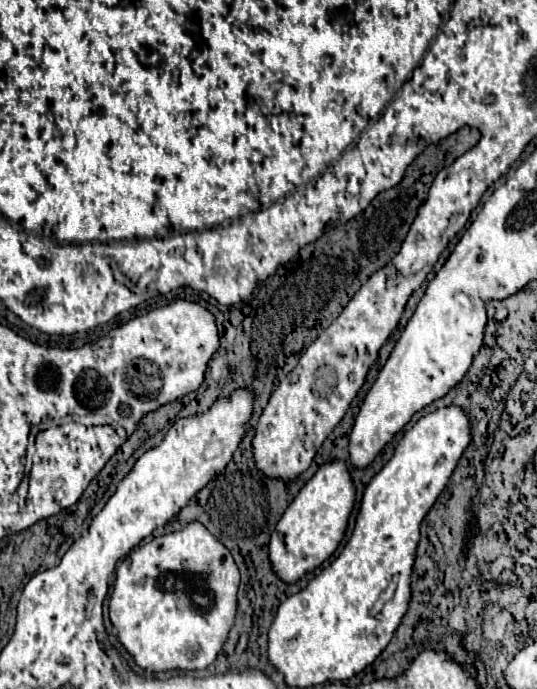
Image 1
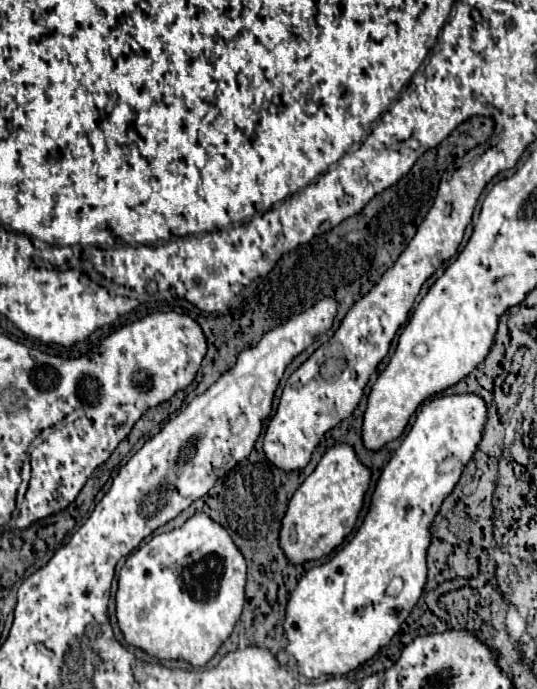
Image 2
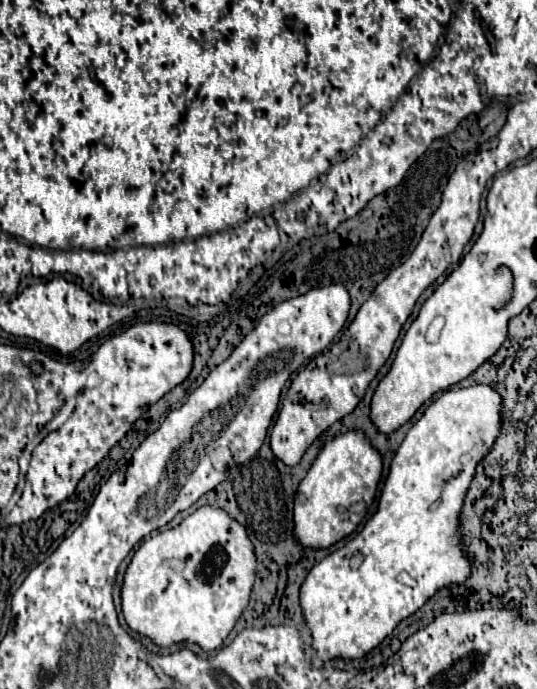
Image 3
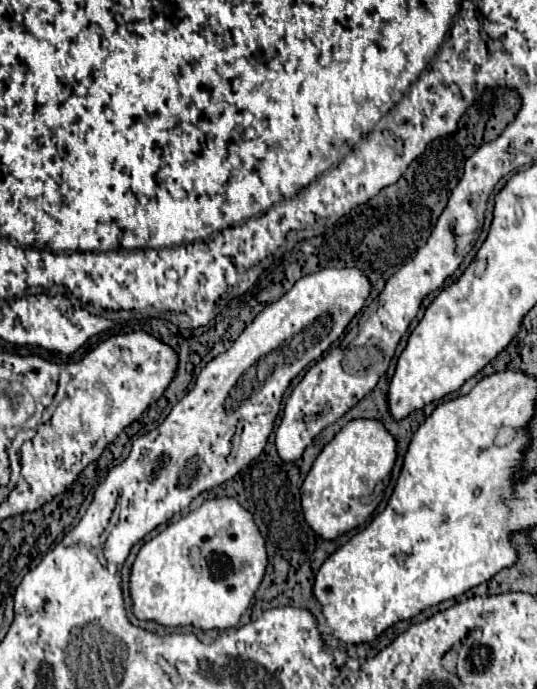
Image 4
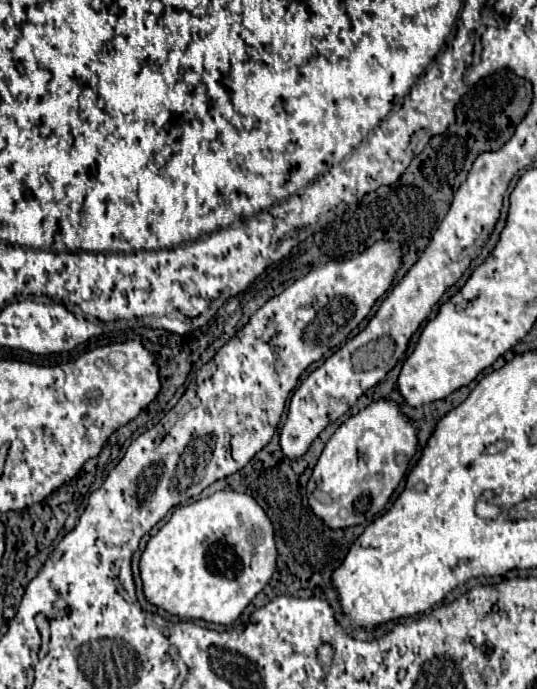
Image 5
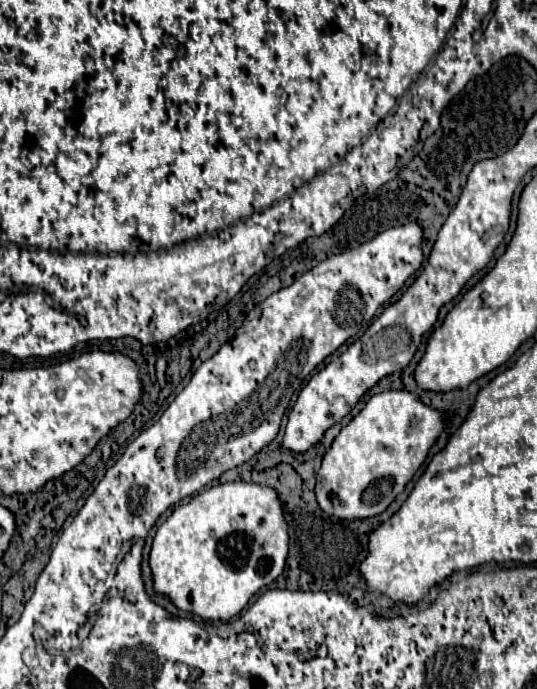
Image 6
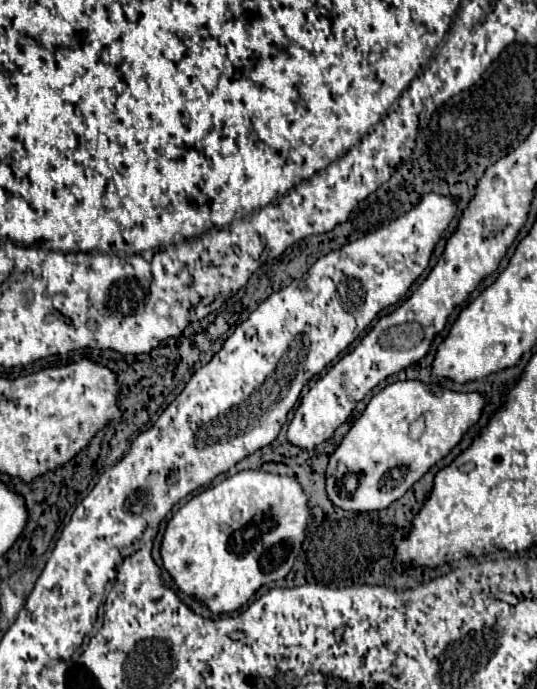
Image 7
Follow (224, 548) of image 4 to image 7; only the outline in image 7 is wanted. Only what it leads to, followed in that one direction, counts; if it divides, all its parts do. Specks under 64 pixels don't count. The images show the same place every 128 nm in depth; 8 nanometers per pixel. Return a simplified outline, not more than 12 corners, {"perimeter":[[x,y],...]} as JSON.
{"perimeter":[[238,472],[170,518],[162,566],[212,614],[290,572],[294,478]]}

